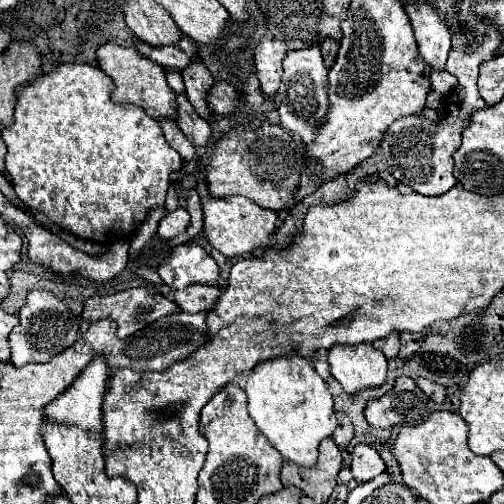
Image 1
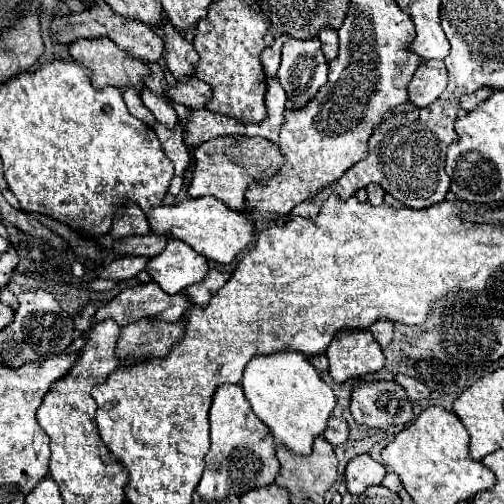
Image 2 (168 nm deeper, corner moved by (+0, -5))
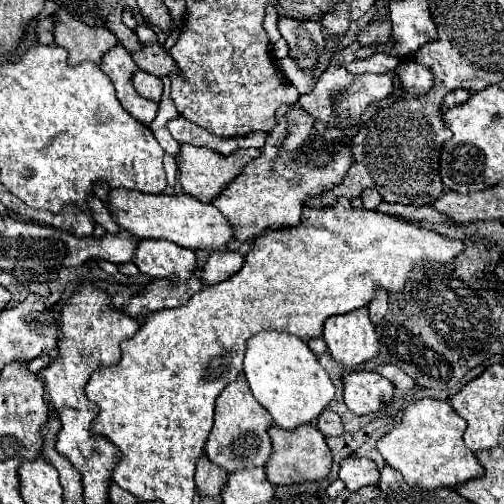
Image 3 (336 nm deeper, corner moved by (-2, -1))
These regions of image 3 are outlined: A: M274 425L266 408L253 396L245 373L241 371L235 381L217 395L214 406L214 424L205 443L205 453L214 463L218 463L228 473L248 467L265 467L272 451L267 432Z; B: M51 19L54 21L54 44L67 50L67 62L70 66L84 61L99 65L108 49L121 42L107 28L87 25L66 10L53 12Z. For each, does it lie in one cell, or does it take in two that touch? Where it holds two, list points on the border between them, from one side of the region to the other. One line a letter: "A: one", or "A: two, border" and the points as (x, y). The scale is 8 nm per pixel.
A: one
B: one

